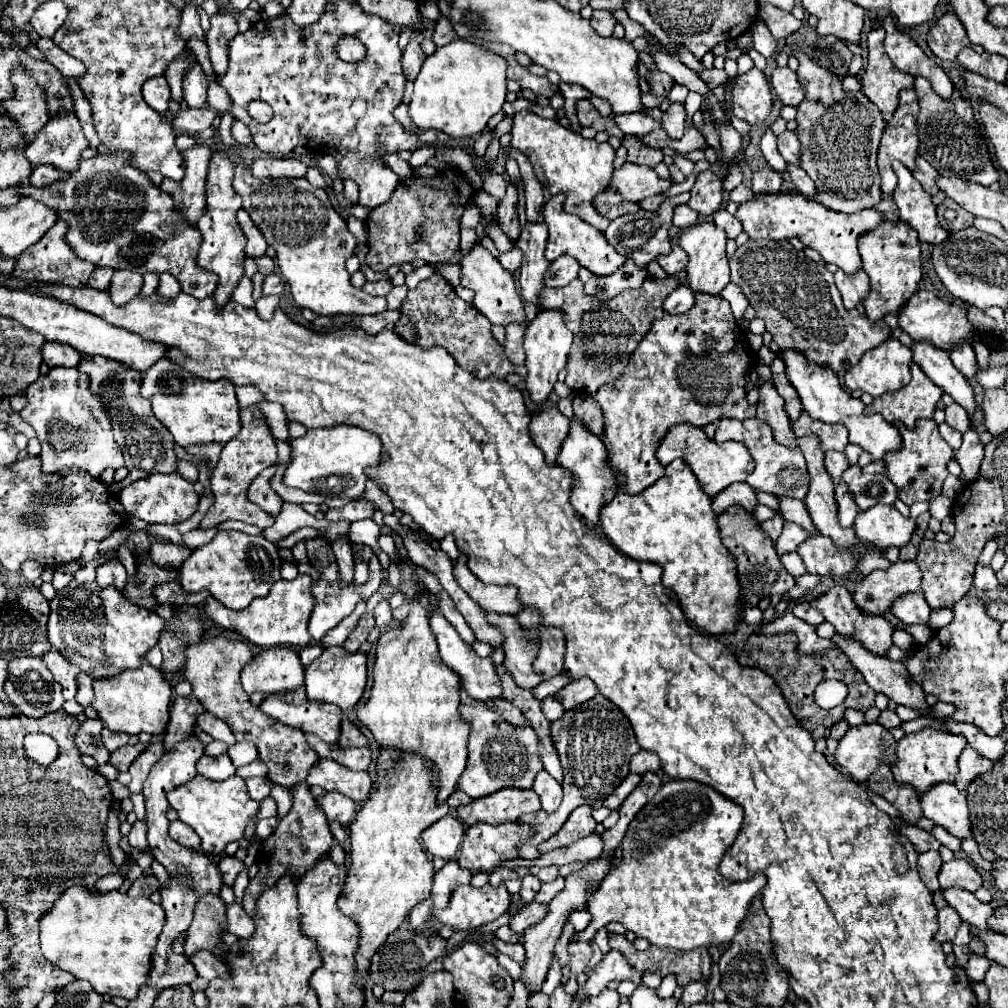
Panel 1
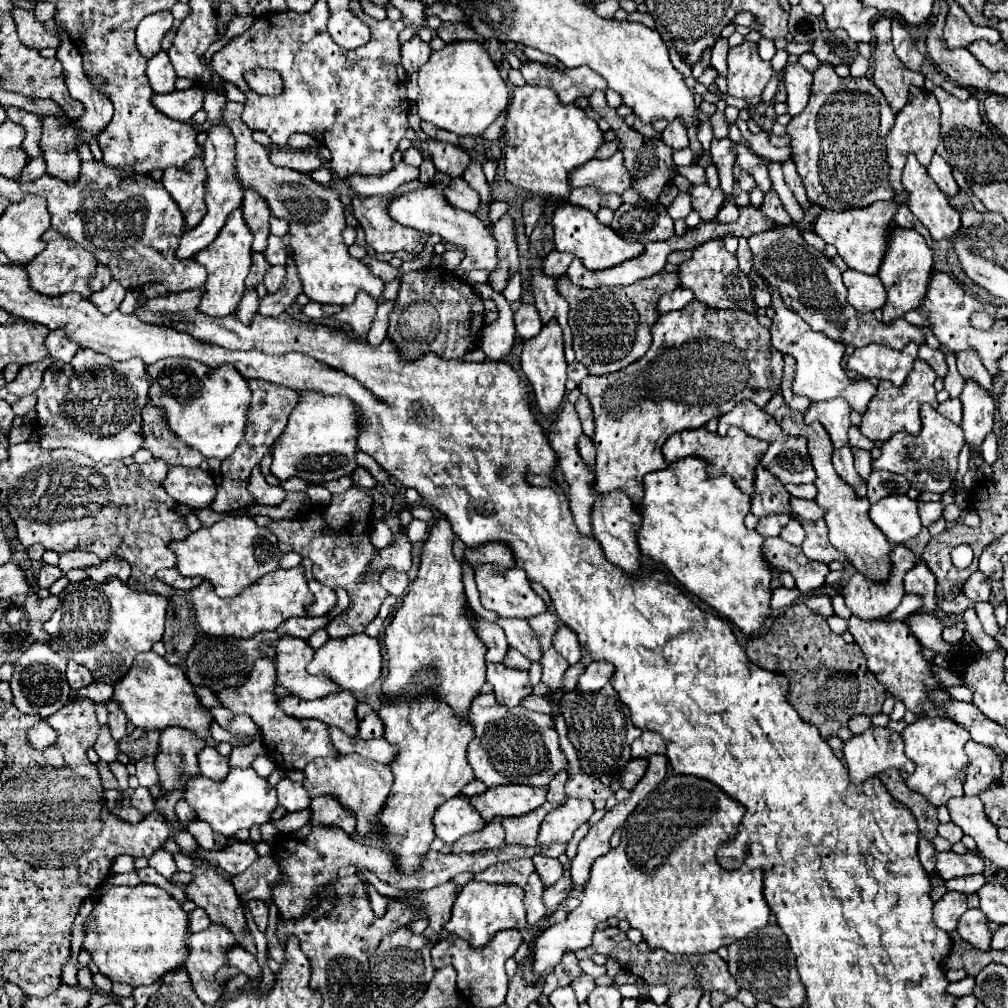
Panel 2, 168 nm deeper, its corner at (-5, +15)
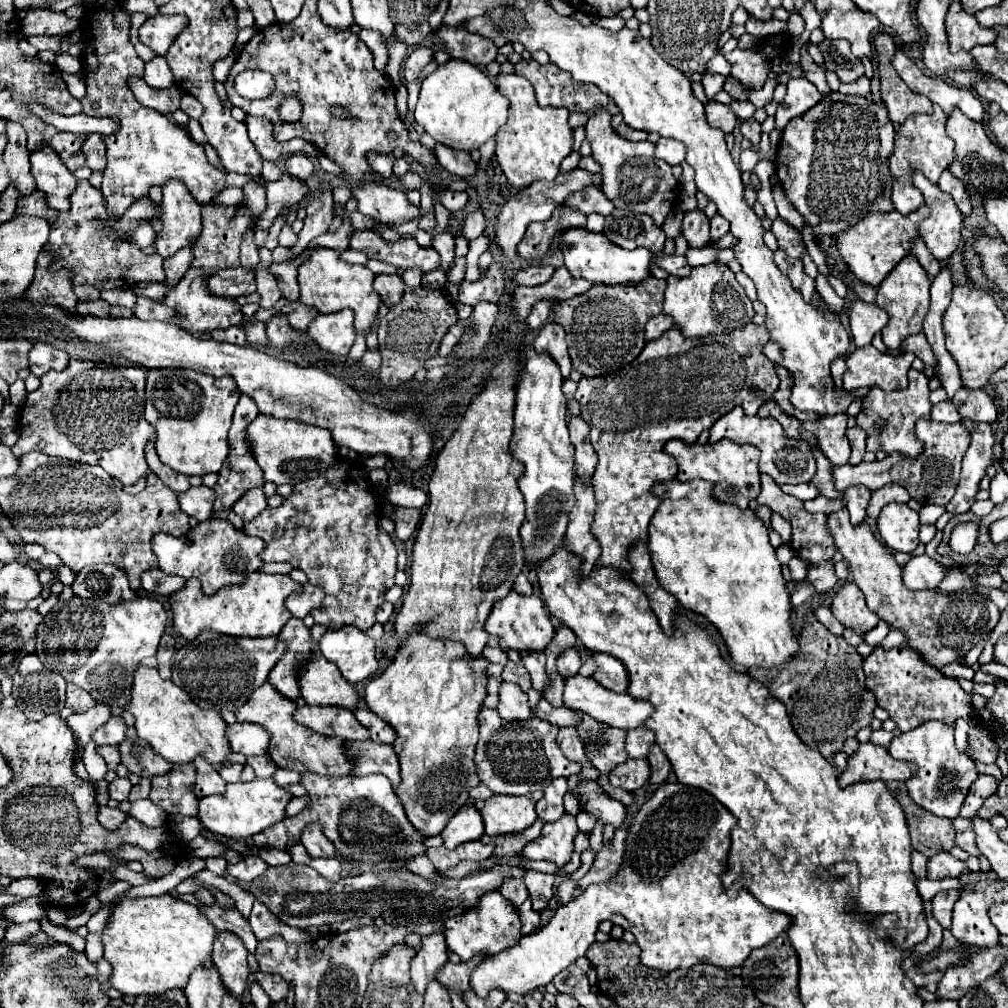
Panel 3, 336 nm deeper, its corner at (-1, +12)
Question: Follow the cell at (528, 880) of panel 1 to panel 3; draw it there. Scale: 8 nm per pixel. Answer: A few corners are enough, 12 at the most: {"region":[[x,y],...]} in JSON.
{"region":[[528,897],[520,905],[524,935],[540,927],[540,913],[532,909]]}

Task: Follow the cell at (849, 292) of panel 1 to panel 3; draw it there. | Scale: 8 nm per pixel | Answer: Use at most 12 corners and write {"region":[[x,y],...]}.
{"region":[[860,297],[846,313],[856,347],[868,345],[888,313]]}

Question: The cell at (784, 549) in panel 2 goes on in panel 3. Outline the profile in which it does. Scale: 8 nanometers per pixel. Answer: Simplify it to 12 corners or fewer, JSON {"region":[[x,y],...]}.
{"region":[[834,561],[808,565],[806,581],[816,593],[830,591],[838,577]]}

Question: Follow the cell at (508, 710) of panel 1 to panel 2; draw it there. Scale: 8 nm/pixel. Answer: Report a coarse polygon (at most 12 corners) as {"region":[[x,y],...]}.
{"region":[[528,696],[524,708],[550,714],[550,704],[542,696]]}

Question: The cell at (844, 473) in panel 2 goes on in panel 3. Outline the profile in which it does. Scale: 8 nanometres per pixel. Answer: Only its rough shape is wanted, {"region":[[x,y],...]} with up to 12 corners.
{"region":[[852,485],[844,491],[854,525],[866,519],[870,489]]}

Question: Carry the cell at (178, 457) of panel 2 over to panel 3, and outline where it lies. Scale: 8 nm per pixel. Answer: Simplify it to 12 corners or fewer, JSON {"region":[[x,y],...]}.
{"region":[[152,439],[146,443],[146,461],[176,493],[190,487],[190,477],[158,459]]}

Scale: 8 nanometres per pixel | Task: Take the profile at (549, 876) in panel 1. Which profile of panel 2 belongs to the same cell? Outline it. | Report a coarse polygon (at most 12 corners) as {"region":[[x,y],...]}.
{"region":[[534,856],[536,872],[544,888],[552,886],[562,874],[556,858]]}

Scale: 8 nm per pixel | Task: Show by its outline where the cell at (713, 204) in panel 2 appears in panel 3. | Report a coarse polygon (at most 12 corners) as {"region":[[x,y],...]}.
{"region":[[702,209],[684,215],[690,247],[710,243],[710,219]]}

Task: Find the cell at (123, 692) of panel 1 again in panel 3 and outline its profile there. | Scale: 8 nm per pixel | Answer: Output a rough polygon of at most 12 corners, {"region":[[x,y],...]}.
{"region":[[138,665],[126,709],[170,763],[230,753],[226,723]]}

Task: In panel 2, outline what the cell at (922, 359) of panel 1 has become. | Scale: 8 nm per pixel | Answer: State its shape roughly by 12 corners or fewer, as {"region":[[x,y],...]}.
{"region":[[968,382],[960,394],[962,430],[974,458],[994,426],[994,400]]}

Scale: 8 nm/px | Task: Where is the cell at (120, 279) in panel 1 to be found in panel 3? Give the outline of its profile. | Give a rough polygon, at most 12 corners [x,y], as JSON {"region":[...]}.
{"region":[[104,299],[80,301],[78,315],[110,317],[110,303]]}

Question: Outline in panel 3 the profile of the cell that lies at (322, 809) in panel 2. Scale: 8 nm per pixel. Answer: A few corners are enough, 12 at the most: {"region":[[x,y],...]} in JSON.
{"region":[[310,823],[300,841],[310,857],[336,857],[322,823]]}

